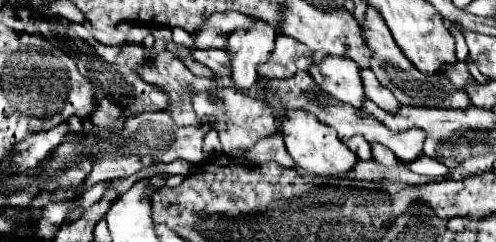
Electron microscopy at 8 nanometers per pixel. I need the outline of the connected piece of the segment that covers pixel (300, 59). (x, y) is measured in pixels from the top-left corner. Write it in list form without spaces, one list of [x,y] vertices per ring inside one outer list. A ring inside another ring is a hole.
[[[279,35],[275,41],[275,51],[269,63],[259,67],[261,77],[269,79],[289,79],[301,69],[309,69],[313,61],[313,53],[307,45],[299,43],[293,37]]]

